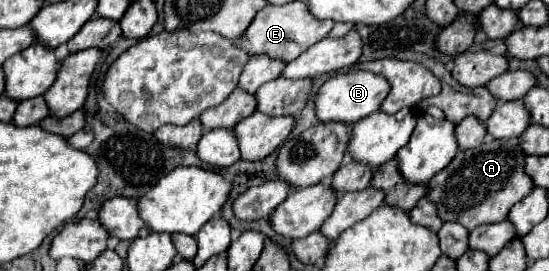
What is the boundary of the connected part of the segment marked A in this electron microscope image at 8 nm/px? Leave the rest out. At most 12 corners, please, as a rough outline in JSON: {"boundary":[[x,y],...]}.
{"boundary":[[517,139],[459,151],[427,183],[441,221],[499,223],[533,189]]}

